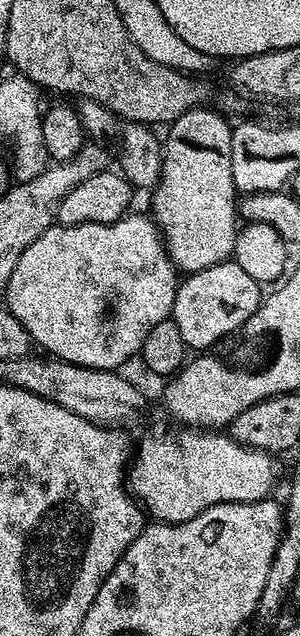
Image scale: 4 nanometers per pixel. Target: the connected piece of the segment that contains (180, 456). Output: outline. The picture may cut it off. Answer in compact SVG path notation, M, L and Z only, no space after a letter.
M168 424L153 425L142 435L127 470L129 492L154 522L183 523L212 505L264 501L272 494L277 485L274 454L248 449L221 431Z

